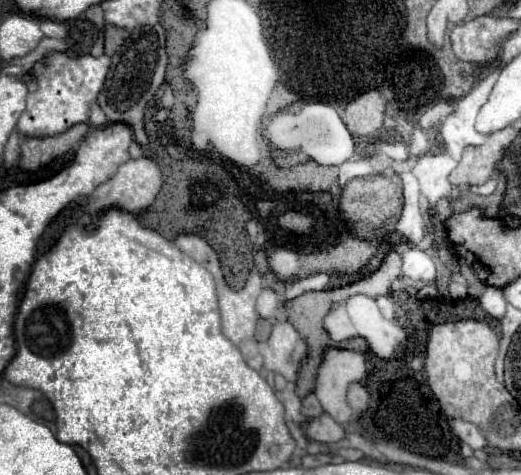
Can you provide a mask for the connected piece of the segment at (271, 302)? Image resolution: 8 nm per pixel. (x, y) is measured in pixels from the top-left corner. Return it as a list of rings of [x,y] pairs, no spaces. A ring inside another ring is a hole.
[[[264,290],[260,296],[258,296],[258,302],[256,302],[256,312],[260,318],[264,320],[270,320],[274,318],[276,314],[276,308],[278,308],[278,298],[272,290]]]

